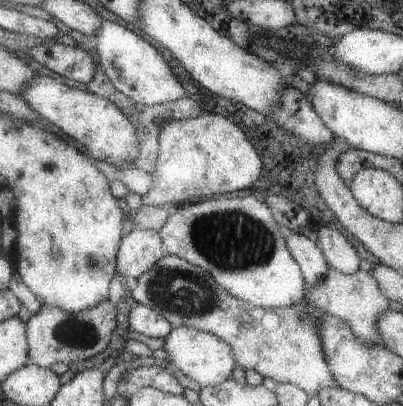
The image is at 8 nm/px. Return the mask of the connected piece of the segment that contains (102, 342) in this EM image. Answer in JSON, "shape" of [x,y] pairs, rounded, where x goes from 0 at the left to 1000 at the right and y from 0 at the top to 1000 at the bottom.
{"shape":[[[261,739],[221,764],[181,771],[112,749],[69,788],[72,852],[77,852],[72,877],[87,899],[122,909],[146,892],[166,899],[216,887],[270,852],[285,808],[290,808],[290,759],[275,739]]]}

